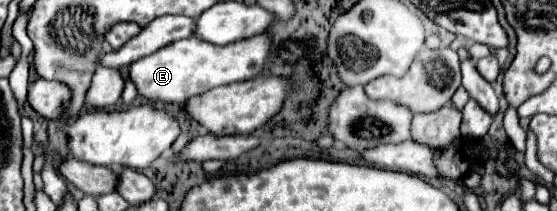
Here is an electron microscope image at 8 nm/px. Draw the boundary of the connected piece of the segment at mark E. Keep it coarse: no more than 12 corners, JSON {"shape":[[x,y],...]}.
{"shape":[[268,34],[176,40],[128,66],[150,102],[182,102],[262,72]]}

